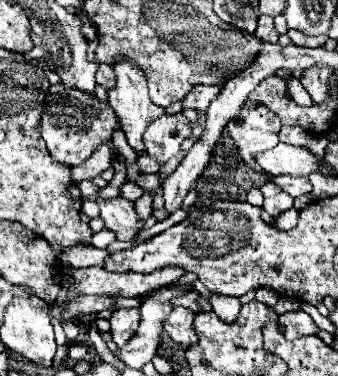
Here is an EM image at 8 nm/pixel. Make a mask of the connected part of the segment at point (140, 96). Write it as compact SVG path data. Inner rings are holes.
M121 54L115 56L113 70L115 70L115 86L109 88L109 104L111 104L111 108L115 110L115 114L117 114L119 122L121 122L121 128L123 128L123 132L127 136L129 146L137 154L143 154L143 140L141 140L141 136L143 136L149 120L155 118L155 116L165 114L165 108L155 106L151 102L151 98L147 94L147 78L145 78L143 70L137 64L133 64L127 56L121 56Z

